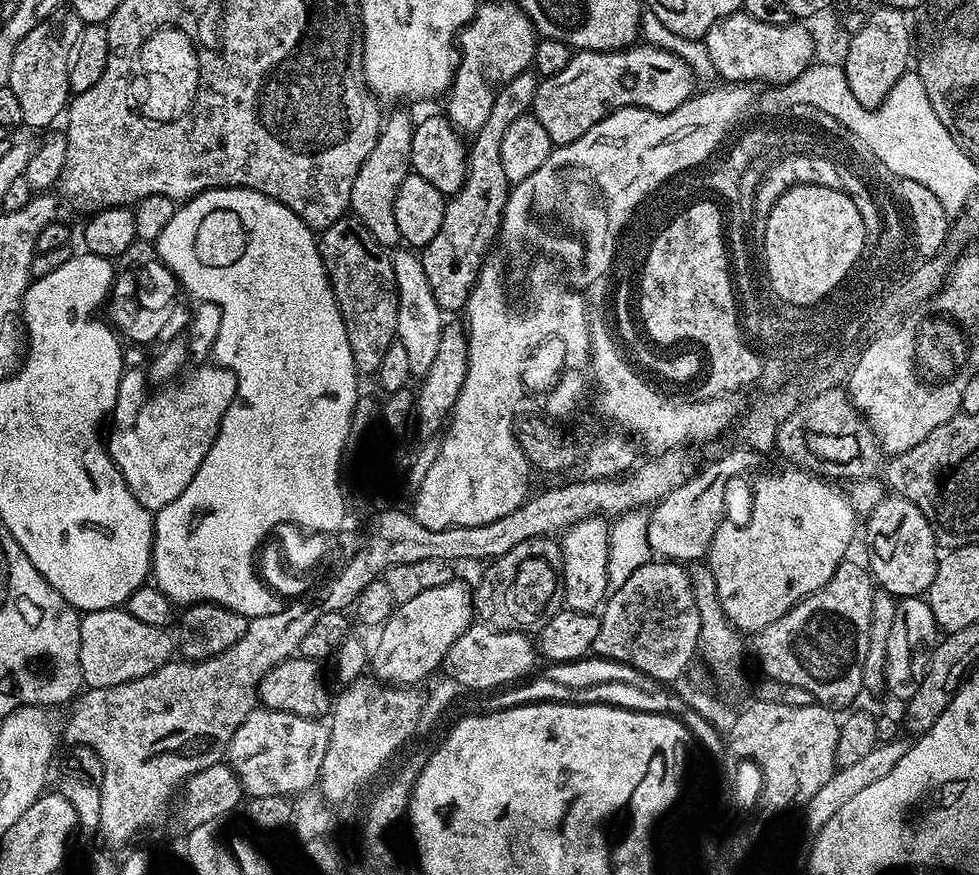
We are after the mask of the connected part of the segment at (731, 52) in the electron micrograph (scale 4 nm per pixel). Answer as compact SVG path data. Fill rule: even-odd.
M744 11L735 12L725 20L718 20L708 35L703 37L704 51L710 54L712 72L721 76L724 82L753 82L765 80L765 85L779 86L801 76L813 63L816 51L812 41L811 31L803 28L803 23L793 22L782 26L770 26L766 22L758 22L758 18L750 18Z

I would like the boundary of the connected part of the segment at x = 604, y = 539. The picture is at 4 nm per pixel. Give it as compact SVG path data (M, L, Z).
M587 516L585 520L571 524L567 532L559 537L562 557L562 604L569 612L595 613L605 603L609 529L609 525L601 517Z

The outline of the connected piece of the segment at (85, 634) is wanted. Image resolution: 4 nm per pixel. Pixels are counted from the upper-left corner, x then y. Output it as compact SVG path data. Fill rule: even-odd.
M123 607L83 613L80 617L80 665L88 688L109 688L154 674L174 656L174 640L158 625L147 625L132 617Z

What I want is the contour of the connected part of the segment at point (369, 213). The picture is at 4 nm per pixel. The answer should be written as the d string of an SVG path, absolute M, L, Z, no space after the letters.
M396 112L392 117L385 119L380 126L380 139L377 140L374 150L362 162L362 170L358 170L358 178L354 178L354 190L350 205L351 215L374 234L374 238L389 250L395 249L401 243L398 221L394 218L394 198L398 198L398 186L410 174L410 142L414 120L404 112Z

